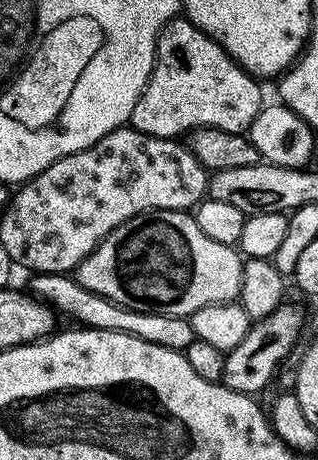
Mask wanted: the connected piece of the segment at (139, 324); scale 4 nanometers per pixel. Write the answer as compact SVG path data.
M40 273L29 278L29 292L42 302L46 302L54 312L63 317L71 317L71 322L87 329L103 329L127 333L136 339L144 339L148 343L156 343L160 347L168 347L184 351L196 340L189 320L176 315L160 315L159 313L145 313L135 309L126 309L115 301L96 295L88 291L73 276L65 273Z

